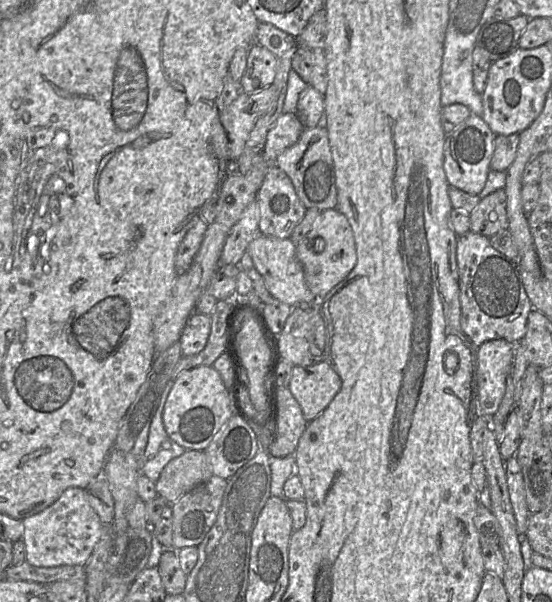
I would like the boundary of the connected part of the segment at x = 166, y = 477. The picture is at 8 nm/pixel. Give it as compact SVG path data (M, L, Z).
M186 450L163 468L155 482L156 492L172 505L212 475L211 464L204 451Z

